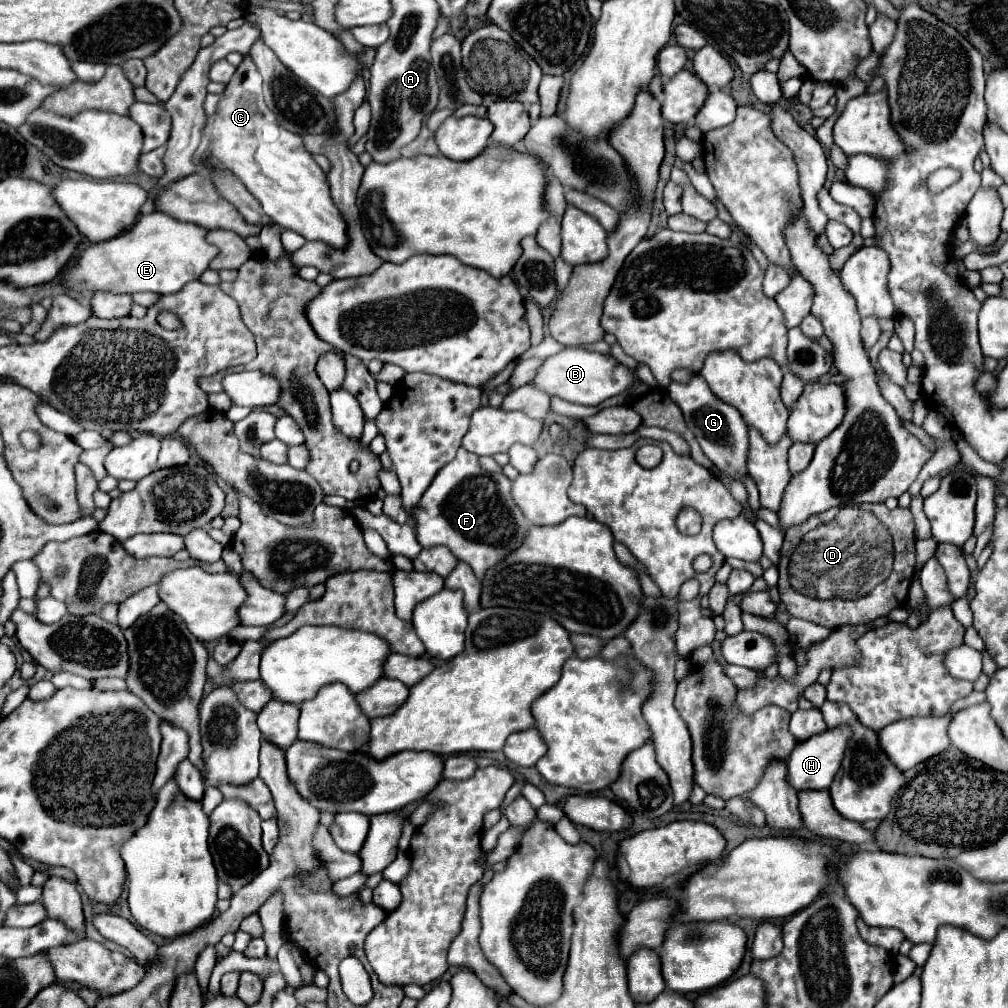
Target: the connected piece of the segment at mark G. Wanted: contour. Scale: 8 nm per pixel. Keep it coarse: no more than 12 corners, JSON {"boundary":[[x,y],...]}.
{"boundary":[[701,374],[671,382],[687,426],[719,470],[747,474],[747,424]]}

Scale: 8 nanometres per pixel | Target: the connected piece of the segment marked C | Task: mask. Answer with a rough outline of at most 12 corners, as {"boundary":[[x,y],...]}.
{"boundary":[[243,58],[203,128],[275,224],[345,248],[301,136]]}

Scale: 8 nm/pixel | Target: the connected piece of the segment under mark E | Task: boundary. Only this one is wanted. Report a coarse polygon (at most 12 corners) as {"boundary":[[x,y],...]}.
{"boundary":[[155,210],[81,250],[79,294],[175,294],[219,248]]}

